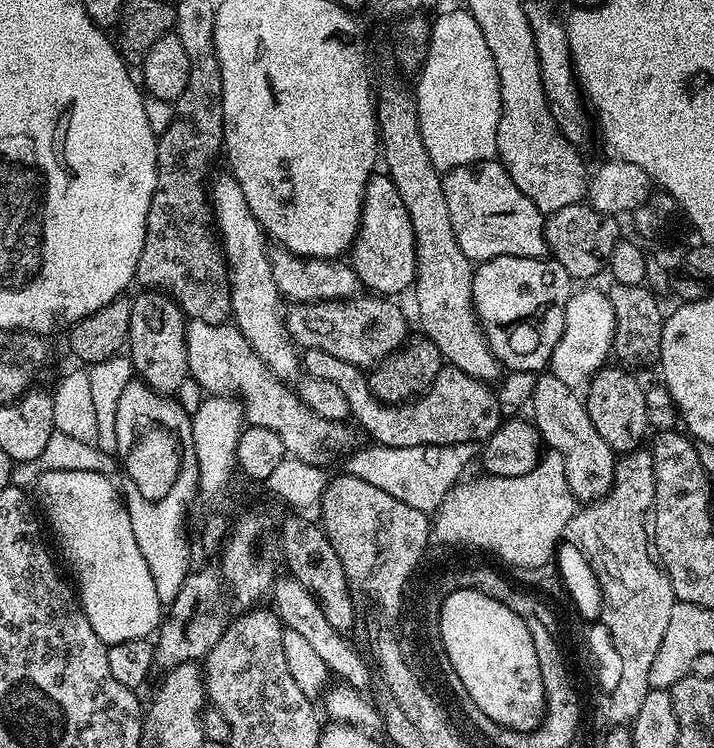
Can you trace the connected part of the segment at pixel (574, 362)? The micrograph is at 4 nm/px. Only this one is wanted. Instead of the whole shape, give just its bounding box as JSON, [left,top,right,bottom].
[550,286,615,390]

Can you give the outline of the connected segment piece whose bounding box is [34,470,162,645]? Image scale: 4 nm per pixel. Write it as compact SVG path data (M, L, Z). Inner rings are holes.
M50 470L42 472L34 485L35 491L40 491L40 504L52 523L52 532L76 575L74 588L80 607L90 626L94 626L94 634L98 634L106 645L151 637L162 623L158 590L154 590L150 566L146 566L146 558L142 558L142 550L138 550L138 538L134 538L134 530L130 526L128 505L124 503L117 485L115 488L108 479L105 473L90 470Z

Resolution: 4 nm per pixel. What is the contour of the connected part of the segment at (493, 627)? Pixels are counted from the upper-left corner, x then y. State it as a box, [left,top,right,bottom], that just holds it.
[440,589,544,732]

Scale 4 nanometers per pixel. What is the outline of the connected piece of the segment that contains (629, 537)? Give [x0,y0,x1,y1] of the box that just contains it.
[563,446,677,726]

